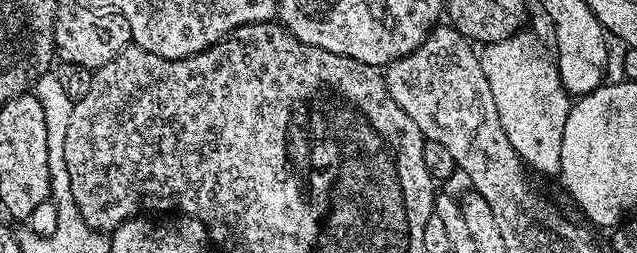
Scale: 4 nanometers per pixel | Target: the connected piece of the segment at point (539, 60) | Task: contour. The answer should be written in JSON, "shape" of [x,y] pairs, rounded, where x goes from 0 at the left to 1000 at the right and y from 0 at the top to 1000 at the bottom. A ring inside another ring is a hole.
{"shape":[[[821,119],[810,142],[799,142],[796,158],[761,178],[755,194],[754,233],[760,292],[782,285],[782,300],[788,300],[788,285],[857,285],[857,316],[851,316],[851,348],[863,348],[863,364],[876,379],[876,395],[857,395],[863,427],[788,427],[788,395],[782,395],[779,435],[785,451],[785,498],[791,530],[797,530],[797,561],[804,561],[819,644],[837,676],[840,664],[857,696],[874,700],[882,676],[879,585],[885,561],[885,482],[892,482],[898,407],[895,368],[882,336],[874,249],[865,225],[862,237],[851,209],[843,150],[832,130],[832,119]]]}

